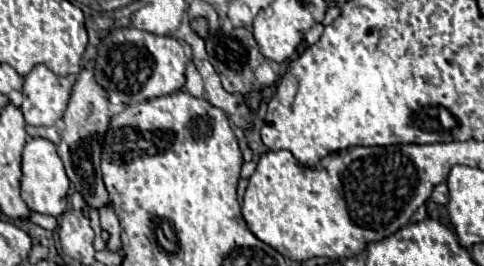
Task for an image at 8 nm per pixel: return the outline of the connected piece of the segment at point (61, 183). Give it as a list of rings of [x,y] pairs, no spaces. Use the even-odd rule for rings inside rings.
[[[33,137],[27,141],[23,149],[23,163],[21,163],[21,199],[27,203],[31,211],[39,211],[45,215],[59,217],[67,207],[67,191],[69,179],[65,175],[65,167],[61,157],[57,155],[57,147],[43,137]]]

